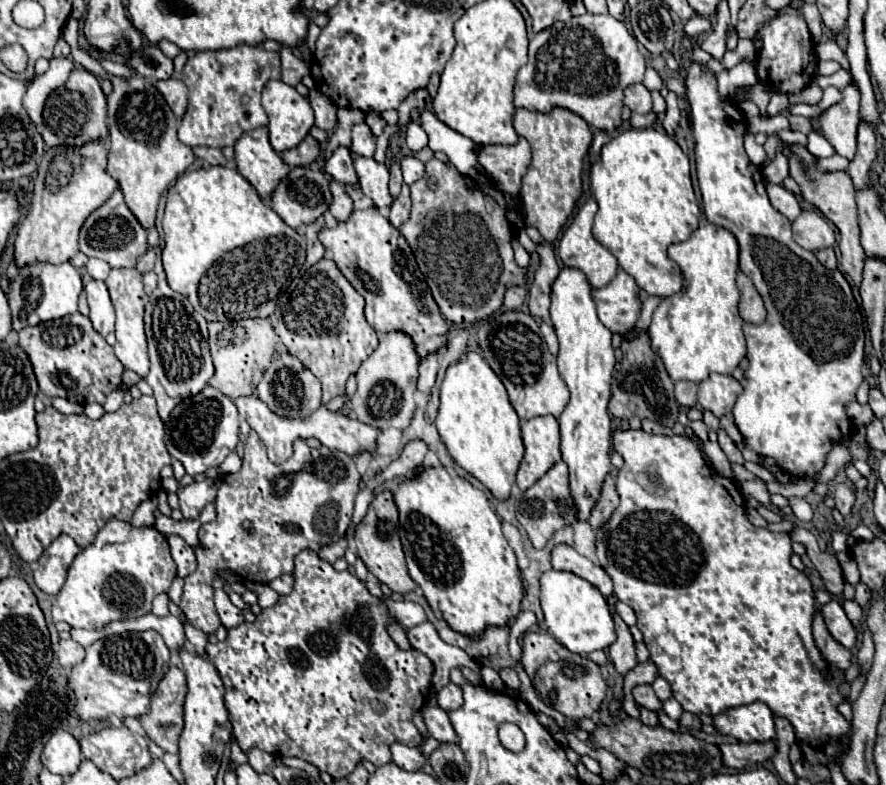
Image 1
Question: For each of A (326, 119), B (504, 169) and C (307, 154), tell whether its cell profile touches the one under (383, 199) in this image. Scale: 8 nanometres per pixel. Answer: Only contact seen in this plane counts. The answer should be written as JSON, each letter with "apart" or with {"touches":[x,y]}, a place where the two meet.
{"A":"apart","B":"apart","C":"apart"}

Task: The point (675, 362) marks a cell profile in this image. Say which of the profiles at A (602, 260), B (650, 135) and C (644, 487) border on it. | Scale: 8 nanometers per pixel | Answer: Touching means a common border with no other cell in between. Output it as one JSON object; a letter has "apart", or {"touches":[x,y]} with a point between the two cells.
{"A":"apart","B":{"touches":[677,263]},"C":"apart"}

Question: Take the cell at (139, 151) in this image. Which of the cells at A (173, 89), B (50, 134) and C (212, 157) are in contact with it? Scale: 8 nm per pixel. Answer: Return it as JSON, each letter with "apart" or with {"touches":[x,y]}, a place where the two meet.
{"A":{"touches":[166,102]},"B":{"touches":[105,119]},"C":{"touches":[193,153]}}

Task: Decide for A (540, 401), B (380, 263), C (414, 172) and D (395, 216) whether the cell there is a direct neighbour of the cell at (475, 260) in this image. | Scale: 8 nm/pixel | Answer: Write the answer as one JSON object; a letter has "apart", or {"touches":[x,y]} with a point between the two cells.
{"A":{"touches":[489,316]},"B":{"touches":[423,276]},"C":{"touches":[421,178]},"D":{"touches":[409,210]}}

